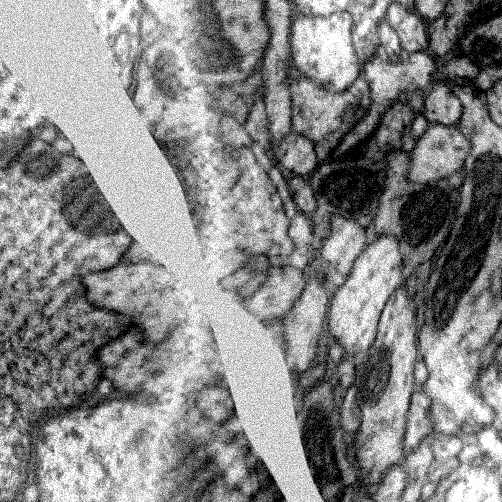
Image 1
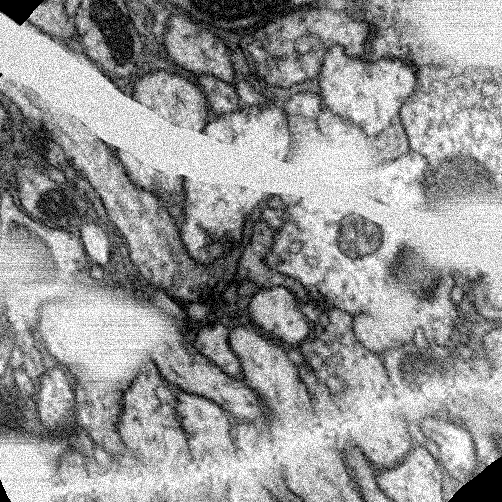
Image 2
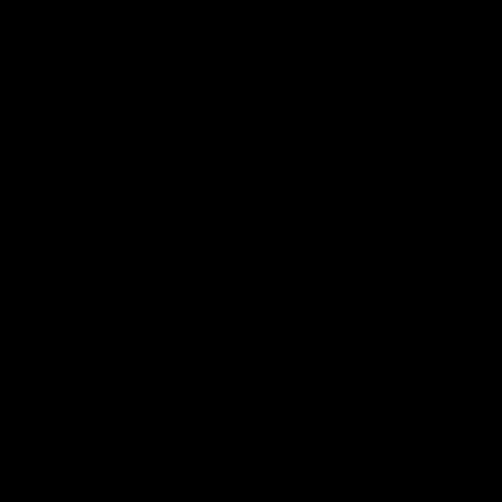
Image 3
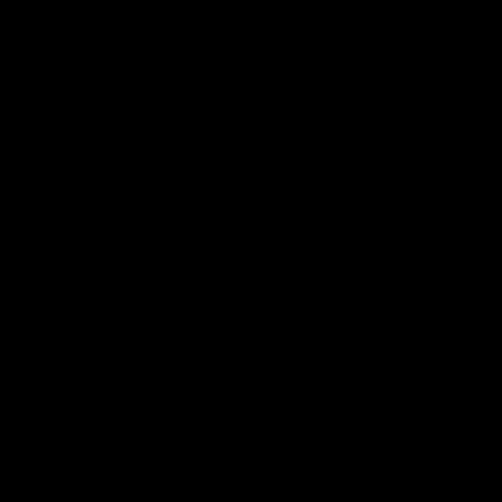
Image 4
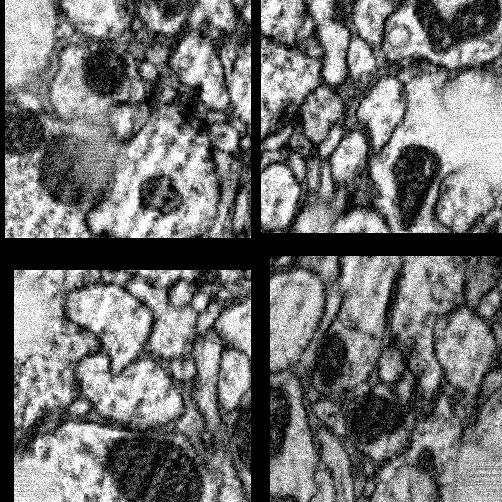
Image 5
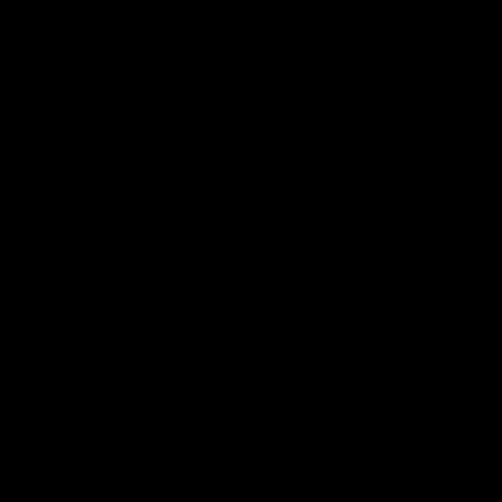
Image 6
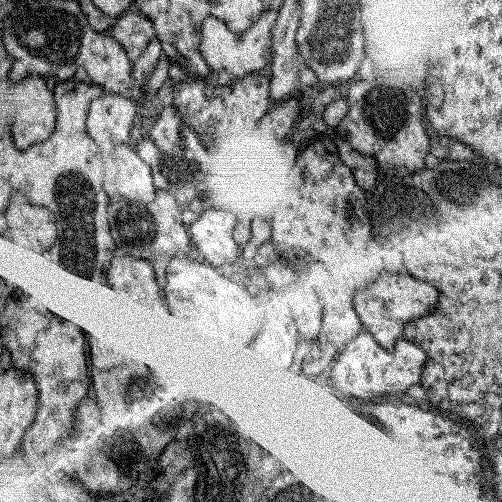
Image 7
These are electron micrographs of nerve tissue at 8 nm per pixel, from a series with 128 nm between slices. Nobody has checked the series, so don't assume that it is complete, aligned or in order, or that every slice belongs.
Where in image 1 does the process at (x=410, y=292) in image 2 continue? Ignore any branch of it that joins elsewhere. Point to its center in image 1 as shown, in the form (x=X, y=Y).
(x=255, y=218)

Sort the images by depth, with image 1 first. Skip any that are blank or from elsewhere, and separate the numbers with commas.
1, 7, 5, 2

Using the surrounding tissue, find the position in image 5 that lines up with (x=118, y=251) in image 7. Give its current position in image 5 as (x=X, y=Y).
(x=371, y=224)

